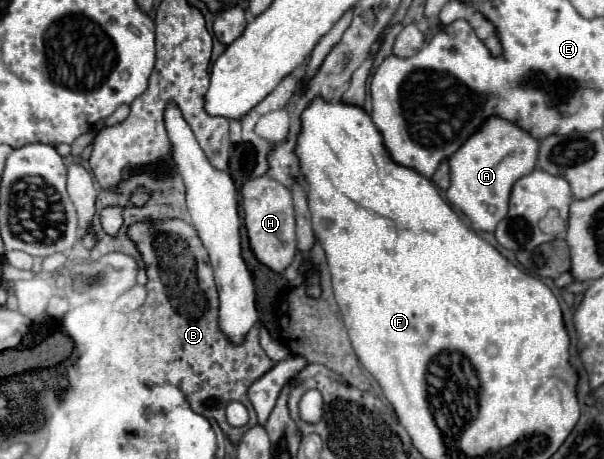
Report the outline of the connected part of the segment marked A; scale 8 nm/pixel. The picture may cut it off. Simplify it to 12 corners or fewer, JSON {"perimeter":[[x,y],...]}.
{"perimeter":[[486,122],[448,158],[448,200],[478,232],[508,214],[538,146]]}

